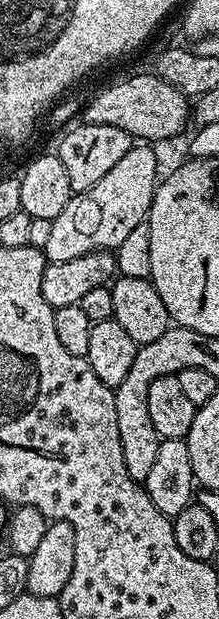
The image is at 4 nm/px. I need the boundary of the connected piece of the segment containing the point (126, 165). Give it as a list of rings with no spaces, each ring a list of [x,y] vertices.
[[[132,144],[129,152],[117,160],[108,174],[101,176],[93,188],[72,193],[69,204],[46,227],[47,243],[41,249],[48,262],[77,260],[78,257],[95,250],[114,251],[115,247],[137,228],[137,224],[147,221],[151,210],[155,188],[160,181],[159,158],[147,144]]]

